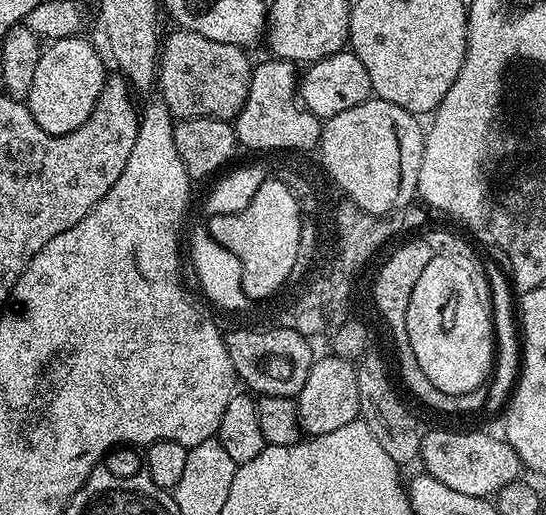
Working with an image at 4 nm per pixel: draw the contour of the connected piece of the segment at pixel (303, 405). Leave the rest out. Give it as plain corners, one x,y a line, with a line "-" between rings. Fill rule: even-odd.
335,354
314,360
303,389
295,396
295,406
297,422
302,432
309,437
332,433
334,429
355,421
361,413
356,366

